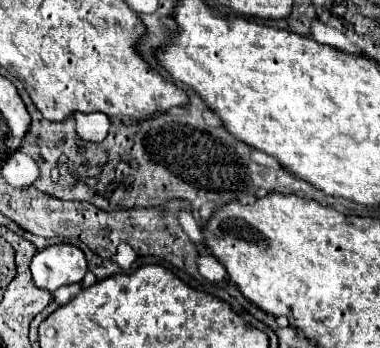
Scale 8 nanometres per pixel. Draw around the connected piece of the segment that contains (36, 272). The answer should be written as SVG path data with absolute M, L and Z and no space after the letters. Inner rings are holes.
M56 244L36 254L30 270L38 288L54 292L64 284L82 282L86 274L86 258L78 246Z

